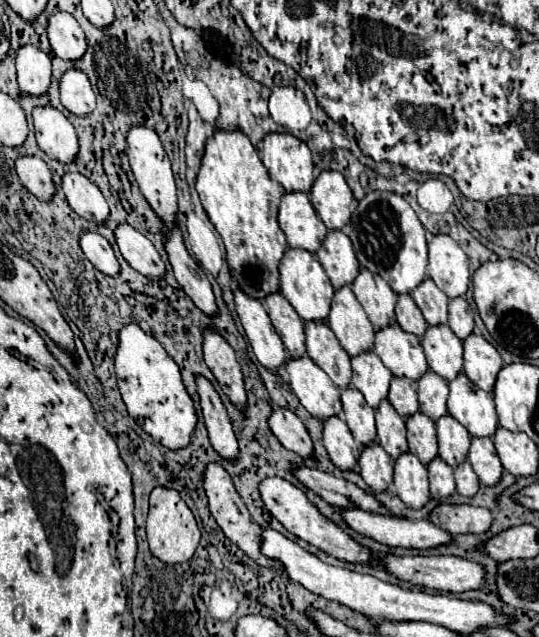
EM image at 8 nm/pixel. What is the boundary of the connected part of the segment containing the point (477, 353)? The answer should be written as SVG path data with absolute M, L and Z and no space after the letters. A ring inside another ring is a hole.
M469 335L463 341L465 349L465 375L483 391L493 391L497 373L503 367L503 359L497 349L485 341L481 335Z

